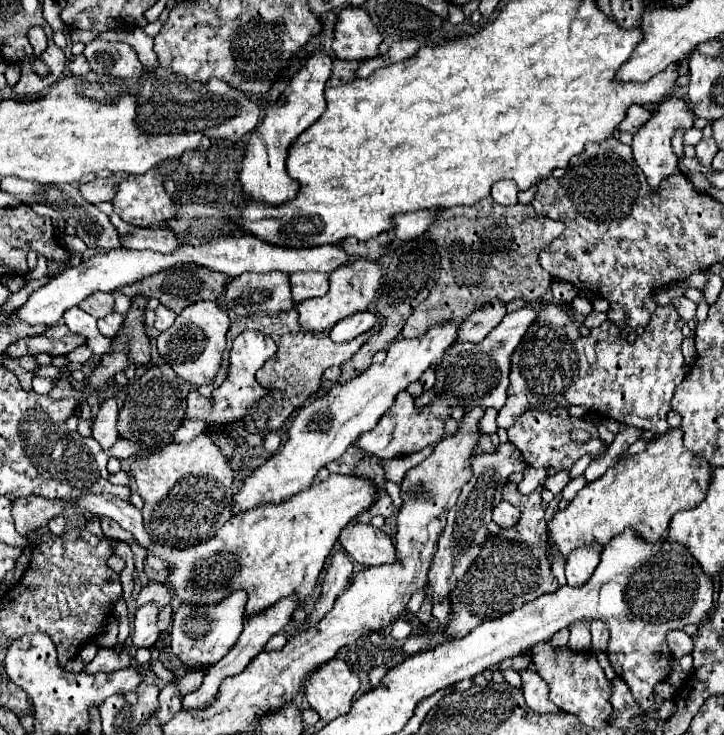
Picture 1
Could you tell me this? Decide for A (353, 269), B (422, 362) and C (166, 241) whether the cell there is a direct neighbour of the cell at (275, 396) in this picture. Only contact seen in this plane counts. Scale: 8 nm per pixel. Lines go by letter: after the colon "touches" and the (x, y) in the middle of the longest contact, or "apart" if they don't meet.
A: touches (304, 328)
B: touches (303, 404)
C: apart

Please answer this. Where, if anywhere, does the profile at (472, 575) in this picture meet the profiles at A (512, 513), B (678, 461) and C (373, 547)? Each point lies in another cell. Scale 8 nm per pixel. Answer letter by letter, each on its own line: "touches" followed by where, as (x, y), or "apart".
A: touches (519, 511)
B: touches (546, 532)
C: apart

